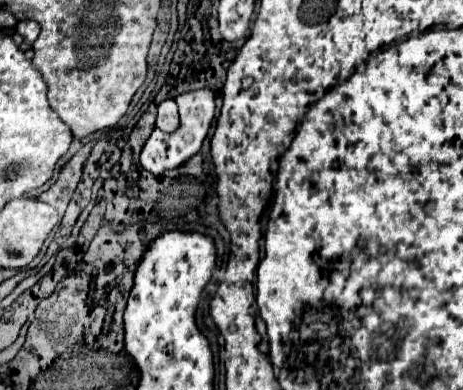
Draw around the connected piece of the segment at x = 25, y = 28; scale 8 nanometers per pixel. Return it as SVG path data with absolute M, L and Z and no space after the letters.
M20 21L16 25L16 33L20 33L24 37L24 43L34 43L40 33L40 25L36 21Z

